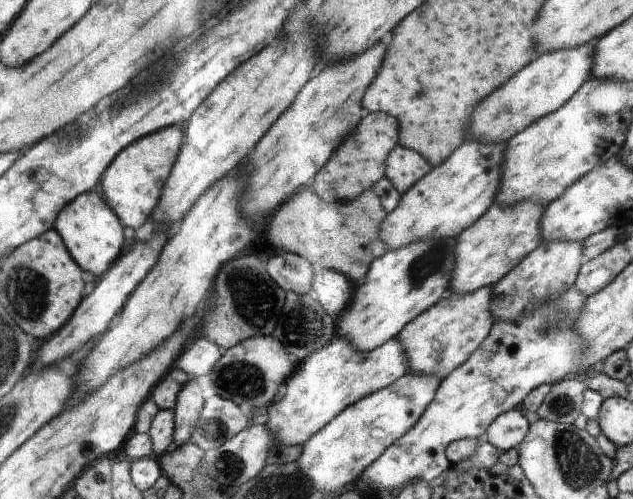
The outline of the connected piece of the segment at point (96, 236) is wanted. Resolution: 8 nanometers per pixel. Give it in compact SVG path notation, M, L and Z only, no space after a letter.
M100 189L76 198L66 209L62 211L57 221L57 230L61 232L74 259L87 271L93 282L101 279L104 273L108 273L114 261L122 255L124 249L124 225L122 219L114 207L106 199Z

